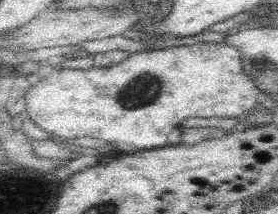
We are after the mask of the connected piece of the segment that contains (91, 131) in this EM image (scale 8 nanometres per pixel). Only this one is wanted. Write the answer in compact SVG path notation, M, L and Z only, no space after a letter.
M200 43L193 46L178 46L163 50L131 53L127 59L113 64L108 68L94 66L92 69L87 69L86 71L81 71L81 69L65 69L61 73L53 73L51 77L47 77L47 79L39 81L37 85L29 87L26 93L26 112L24 113L29 114L29 118L48 134L59 135L59 137L70 139L68 142L73 145L75 145L75 139L83 139L83 143L77 143L76 146L85 146L93 150L99 150L101 147L99 147L97 141L105 141L105 143L115 143L128 150L160 148L167 146L167 135L171 133L172 129L179 127L179 122L182 119L187 119L187 117L213 117L213 115L224 118L237 118L254 107L257 99L260 98L259 91L255 84L249 80L249 76L245 76L239 67L241 67L241 63L239 63L239 57L237 57L235 47L227 47L227 45Z

